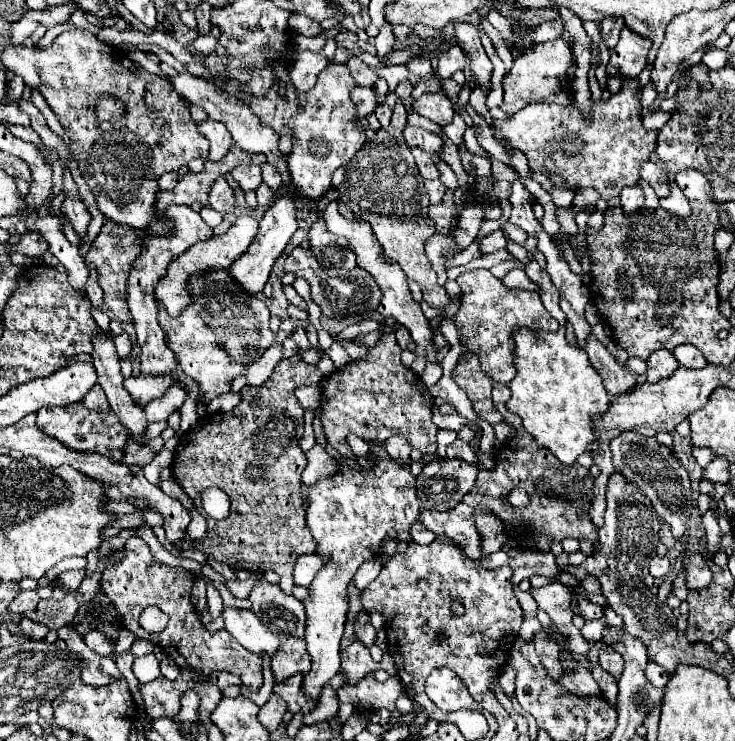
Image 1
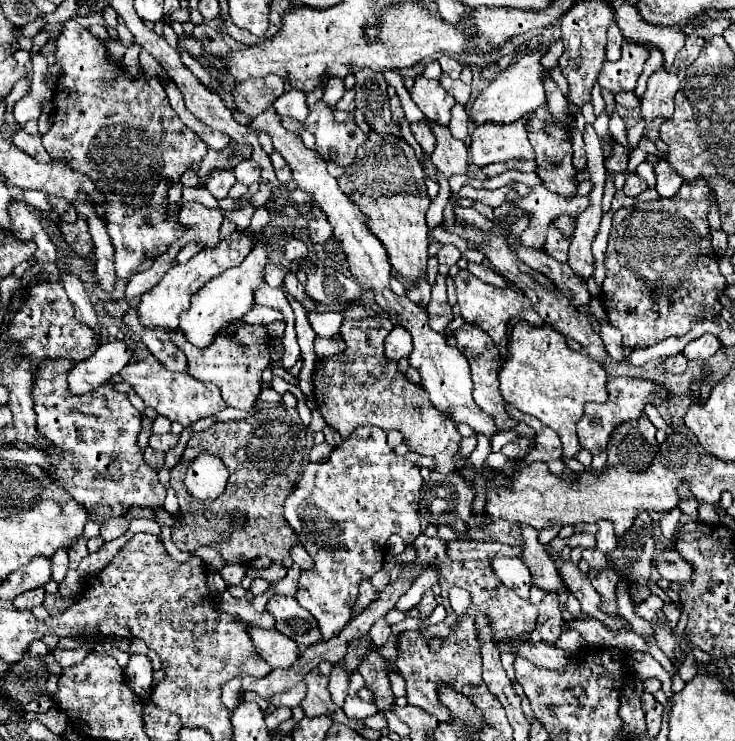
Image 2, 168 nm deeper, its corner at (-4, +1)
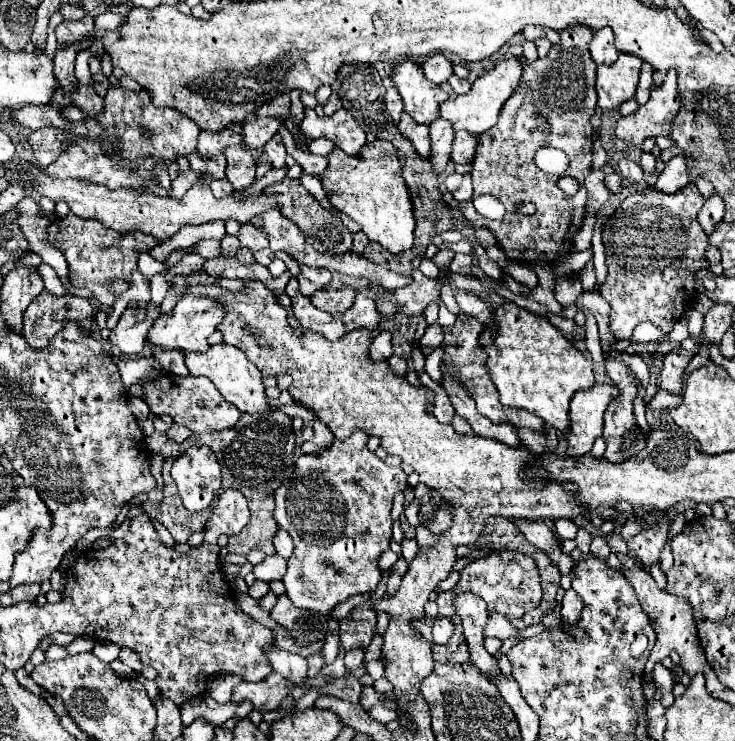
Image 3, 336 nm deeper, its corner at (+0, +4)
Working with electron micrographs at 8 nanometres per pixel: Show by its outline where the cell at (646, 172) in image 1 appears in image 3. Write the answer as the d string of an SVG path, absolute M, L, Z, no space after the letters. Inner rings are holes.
M682 155L672 157L662 173L656 179L656 189L662 193L676 193L684 185L688 185L688 173L686 173L686 159Z

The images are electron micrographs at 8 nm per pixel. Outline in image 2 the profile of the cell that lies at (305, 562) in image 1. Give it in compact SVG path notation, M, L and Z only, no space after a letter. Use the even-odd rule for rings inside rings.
M300 544L292 546L292 552L290 552L294 564L298 564L300 568L310 568L312 566L312 558L308 556L308 552L304 552L304 548Z

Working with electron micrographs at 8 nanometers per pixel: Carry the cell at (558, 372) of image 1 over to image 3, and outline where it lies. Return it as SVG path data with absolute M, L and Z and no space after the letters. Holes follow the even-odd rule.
M514 303L500 305L496 321L486 325L480 335L480 345L488 353L486 367L500 393L500 403L508 407L522 407L542 417L546 425L568 433L568 409L576 391L594 385L592 361L586 359L546 317L520 309Z

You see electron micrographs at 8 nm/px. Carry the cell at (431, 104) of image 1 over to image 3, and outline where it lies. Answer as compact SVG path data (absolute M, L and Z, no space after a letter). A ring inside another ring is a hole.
M402 61L394 67L392 79L398 93L402 95L406 113L416 123L430 125L434 119L440 117L440 103L446 101L450 95L444 93L438 85L432 85L432 81L424 77L420 65Z

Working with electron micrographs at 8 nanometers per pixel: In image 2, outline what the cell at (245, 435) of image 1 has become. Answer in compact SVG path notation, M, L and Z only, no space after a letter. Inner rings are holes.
M278 406L270 410L260 410L246 420L236 422L214 422L206 432L192 436L178 464L170 470L170 484L180 502L180 514L184 516L184 526L178 522L172 528L172 542L184 550L194 552L198 546L208 546L210 542L220 542L220 522L224 518L224 530L230 530L230 540L222 544L222 558L228 564L250 564L256 556L268 556L290 568L294 562L290 558L290 548L298 544L296 534L292 534L288 522L282 518L282 506L286 496L292 492L300 478L302 456L306 446L306 428L294 408ZM202 452L214 452L220 456L230 472L228 488L214 502L201 504L188 496L184 484L184 470L190 460ZM242 506L248 508L246 528L236 530L228 516L230 509Z

